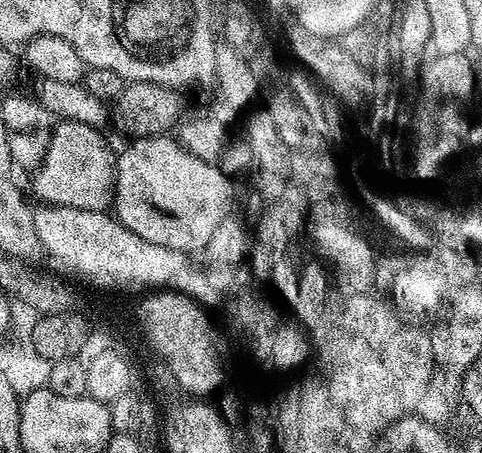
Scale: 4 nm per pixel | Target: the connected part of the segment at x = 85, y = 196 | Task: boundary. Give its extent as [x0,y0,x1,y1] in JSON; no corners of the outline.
[32,122,116,211]

